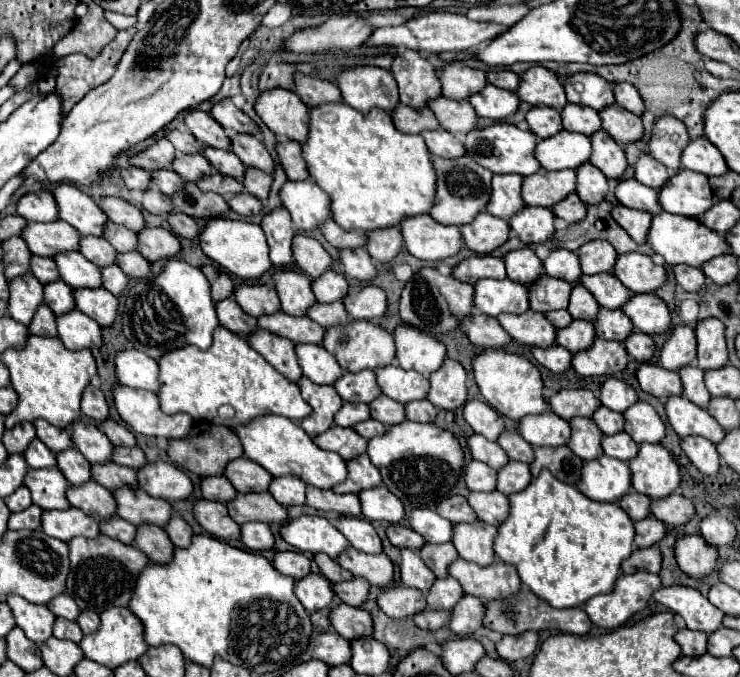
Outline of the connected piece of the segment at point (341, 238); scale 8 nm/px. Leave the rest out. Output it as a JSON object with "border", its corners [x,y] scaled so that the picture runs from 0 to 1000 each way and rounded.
{"border":[[[439,325],[431,340],[436,343],[439,355],[453,366],[491,366],[496,360],[496,349],[491,340],[466,340],[458,337],[450,325]]]}

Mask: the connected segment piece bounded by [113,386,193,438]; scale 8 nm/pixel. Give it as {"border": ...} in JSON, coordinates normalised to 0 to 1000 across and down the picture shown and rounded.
{"border":[[[155,570],[153,591],[161,614],[188,641],[209,647],[247,647],[258,635],[258,614],[247,609],[220,612],[215,603],[215,591],[207,579]]]}

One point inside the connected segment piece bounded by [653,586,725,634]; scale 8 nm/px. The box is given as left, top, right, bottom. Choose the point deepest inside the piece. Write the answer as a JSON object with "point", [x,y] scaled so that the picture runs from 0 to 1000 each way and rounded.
{"point":[945,907]}

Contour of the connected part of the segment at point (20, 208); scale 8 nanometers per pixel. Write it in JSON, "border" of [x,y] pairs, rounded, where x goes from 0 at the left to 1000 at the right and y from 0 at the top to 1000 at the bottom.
{"border":[[[66,281],[31,287],[23,295],[23,316],[36,328],[74,328],[80,319],[74,292]]]}

